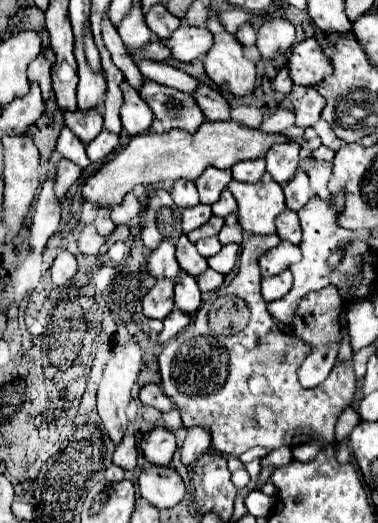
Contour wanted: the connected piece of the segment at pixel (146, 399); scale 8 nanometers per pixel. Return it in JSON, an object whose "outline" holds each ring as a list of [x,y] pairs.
{"outline":[[[145,384],[139,392],[139,400],[147,406],[153,406],[153,408],[161,410],[161,412],[169,412],[173,408],[171,400],[161,392],[161,388],[157,384]]]}

